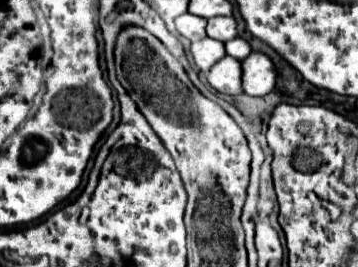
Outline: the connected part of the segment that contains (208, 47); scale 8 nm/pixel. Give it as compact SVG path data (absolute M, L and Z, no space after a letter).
M210 37L192 43L190 51L192 51L192 57L194 57L196 67L198 67L200 71L204 71L204 73L206 73L216 61L220 61L220 59L226 55L224 43L214 41L214 39L210 39Z

